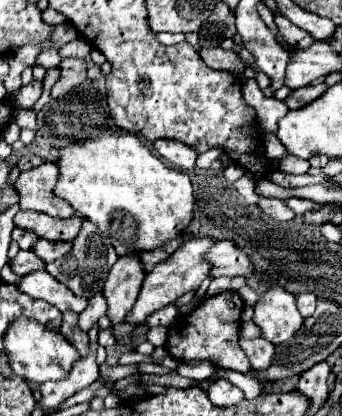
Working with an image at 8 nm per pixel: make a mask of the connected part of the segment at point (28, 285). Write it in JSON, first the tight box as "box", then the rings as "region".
{"box":[17,270,89,312],"region":[[[39,270],[39,272],[23,276],[23,280],[17,286],[23,292],[27,292],[31,298],[45,300],[45,302],[57,306],[61,312],[67,312],[67,310],[83,312],[87,308],[87,304],[89,304],[87,298],[75,296],[65,284],[59,284],[59,280],[55,280],[45,270]]]}

